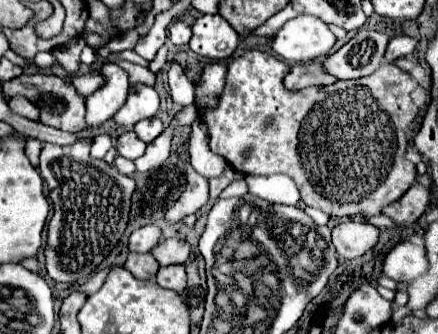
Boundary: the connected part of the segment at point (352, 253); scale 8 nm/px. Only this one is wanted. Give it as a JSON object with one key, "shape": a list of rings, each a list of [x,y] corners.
{"shape":[[[341,222],[333,228],[333,246],[337,248],[339,258],[353,260],[363,256],[377,244],[379,228],[371,226],[369,222]]]}

